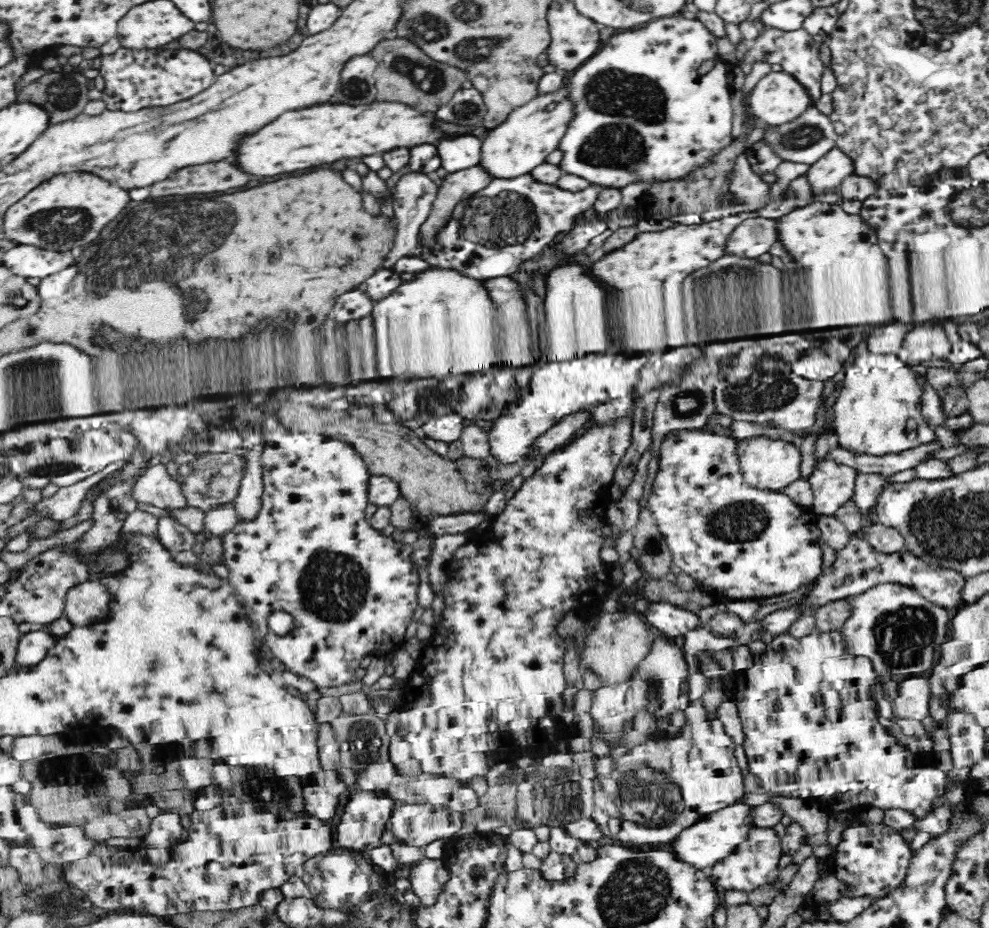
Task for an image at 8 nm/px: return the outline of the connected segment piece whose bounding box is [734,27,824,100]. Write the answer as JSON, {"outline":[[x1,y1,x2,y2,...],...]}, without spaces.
{"outline":[[767,27,758,32,751,40,748,52,740,58,740,62,734,60,735,66,754,66,754,64,778,64,781,70,792,73,796,79,802,81,814,100,820,98,820,84,824,76,824,66,820,61,820,44,812,39,812,35,804,28,786,32,779,28]]}

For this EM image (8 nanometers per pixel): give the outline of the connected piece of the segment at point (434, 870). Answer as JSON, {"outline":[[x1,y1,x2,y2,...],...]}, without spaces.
{"outline":[[425,856,413,865,407,878,411,889,420,898,422,905,432,904,440,892,441,884,448,880,448,872,444,869,443,862,436,858]]}

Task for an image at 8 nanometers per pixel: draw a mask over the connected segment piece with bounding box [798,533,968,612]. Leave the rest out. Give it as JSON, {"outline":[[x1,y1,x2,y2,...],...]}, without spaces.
{"outline":[[854,533,848,546,836,551,836,556,836,562,824,572,824,576,818,578,816,587,812,588,798,603,820,603,823,605,839,598,855,597,879,584,894,583,914,589,926,600,946,610,957,612,960,608,968,605,964,600,966,578,956,570,946,570,932,566,921,558,914,556,914,553,906,548,900,552,882,554,876,552,863,535]]}

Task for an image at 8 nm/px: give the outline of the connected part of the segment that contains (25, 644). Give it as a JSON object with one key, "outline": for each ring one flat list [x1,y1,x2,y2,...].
{"outline":[[36,630,20,638,16,666,38,664,54,648,57,638,46,630]]}

